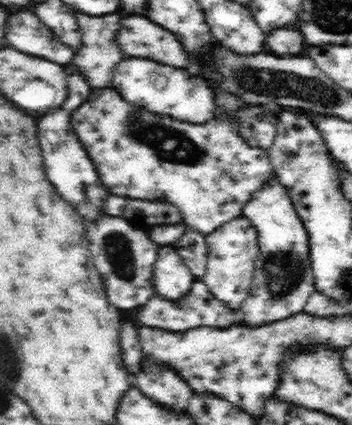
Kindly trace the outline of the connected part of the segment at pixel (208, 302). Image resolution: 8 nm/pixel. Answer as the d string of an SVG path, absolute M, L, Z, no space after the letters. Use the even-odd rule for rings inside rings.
M194 281L192 289L186 298L176 302L165 301L161 297L153 298L148 305L140 307L134 315L136 325L140 327L152 327L152 329L164 329L164 331L185 332L189 329L202 326L213 328L225 328L234 325L237 319L236 310L226 308L217 301L208 291L203 281Z

